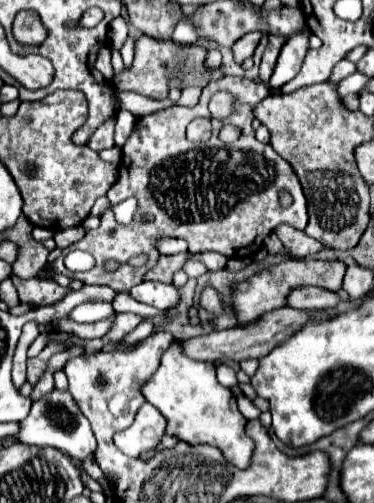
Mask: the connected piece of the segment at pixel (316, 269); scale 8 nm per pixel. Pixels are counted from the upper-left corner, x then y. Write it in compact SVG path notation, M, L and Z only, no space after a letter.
M288 260L288 262L282 262L278 266L272 266L270 270L262 270L256 278L250 278L250 280L236 286L232 302L234 302L234 312L238 316L238 324L252 322L256 318L260 318L262 314L266 314L270 310L276 310L278 306L284 306L284 298L292 288L318 286L318 288L324 288L324 290L338 292L340 286L342 286L342 278L344 278L345 272L346 264L340 262L340 260L334 260L334 262Z

